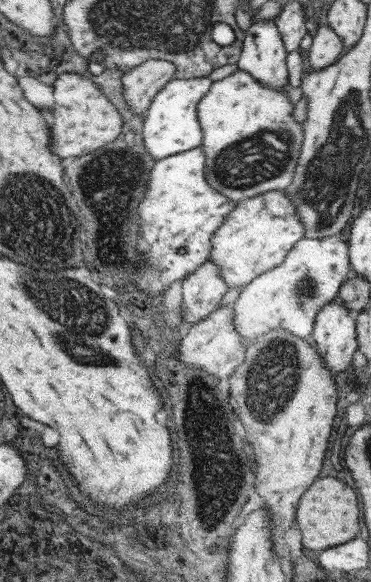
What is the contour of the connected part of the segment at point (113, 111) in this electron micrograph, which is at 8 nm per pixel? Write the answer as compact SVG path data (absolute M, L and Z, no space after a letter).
M74 73L58 76L53 87L56 107L46 113L51 128L51 150L60 156L82 157L108 143L112 143L124 129L124 120L119 109L102 93L102 89L90 79Z

